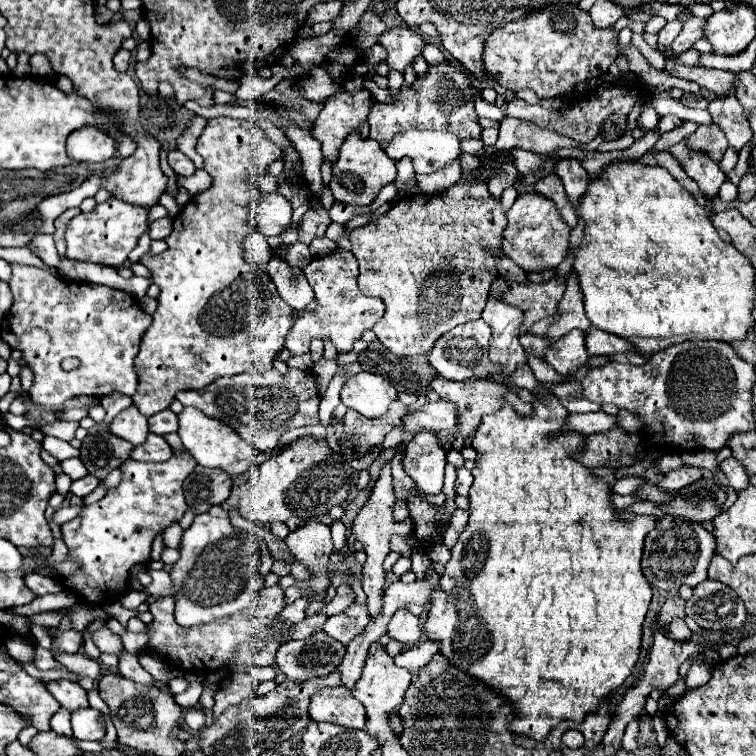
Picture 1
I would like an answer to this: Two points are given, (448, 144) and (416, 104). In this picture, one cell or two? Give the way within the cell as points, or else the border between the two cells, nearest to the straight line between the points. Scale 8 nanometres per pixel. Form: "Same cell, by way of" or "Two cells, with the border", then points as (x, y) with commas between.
Two cells, with the border (385, 151), (395, 136), (402, 135), (403, 132), (413, 131), (414, 129), (452, 132), (462, 141)

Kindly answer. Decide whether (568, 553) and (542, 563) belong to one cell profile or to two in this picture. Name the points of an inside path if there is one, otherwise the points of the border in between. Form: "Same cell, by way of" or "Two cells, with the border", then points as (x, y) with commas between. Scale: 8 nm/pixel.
Same cell, by way of (554, 554)

